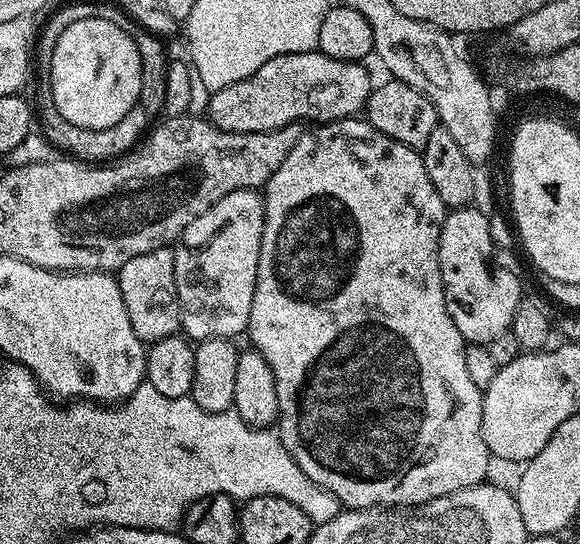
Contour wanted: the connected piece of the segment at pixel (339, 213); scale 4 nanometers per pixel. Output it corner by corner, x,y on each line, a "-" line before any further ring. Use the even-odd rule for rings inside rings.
358,122
344,124
334,128
320,128
314,132
302,132
296,137
292,145
286,147
285,154
279,166
267,178
267,182
256,193
257,217
259,218
259,234
257,235
257,261
253,267
253,278
249,283
249,297
247,298
247,314
243,318
243,326
239,333
239,344
246,357
253,356
252,363
261,369
261,373
269,380
271,390
279,406
279,422
275,433
277,449
291,462
291,466
309,484
319,486
323,491
330,492
337,501
340,511
350,516
379,516
390,512
401,512
404,508
425,508
428,504
439,502
449,494
456,494
459,490
474,489
488,483
487,473
490,461
494,458
487,442
487,426
485,425
486,397
471,386
471,368
469,358
470,348
465,345
459,330
455,330
455,322
449,313
449,293
445,291
445,259
443,246
445,245
445,230
449,226
451,214
439,202
439,194
435,194
435,186
431,186
431,177
427,175
427,166
418,153
403,150
403,146
395,146
391,138
383,138
379,130
375,130
372,123

